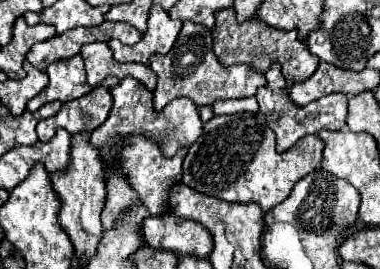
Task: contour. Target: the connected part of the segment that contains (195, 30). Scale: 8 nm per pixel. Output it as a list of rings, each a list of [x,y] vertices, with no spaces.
[[[184,22],[178,40],[170,48],[168,54],[160,56],[154,54],[150,58],[152,70],[158,74],[158,84],[154,90],[154,108],[162,110],[172,98],[186,96],[194,100],[196,106],[206,106],[216,100],[228,100],[228,98],[246,98],[254,96],[258,86],[264,86],[264,74],[256,72],[248,64],[234,64],[224,66],[218,62],[216,54],[212,52],[212,30],[208,30],[202,24],[196,22]]]

